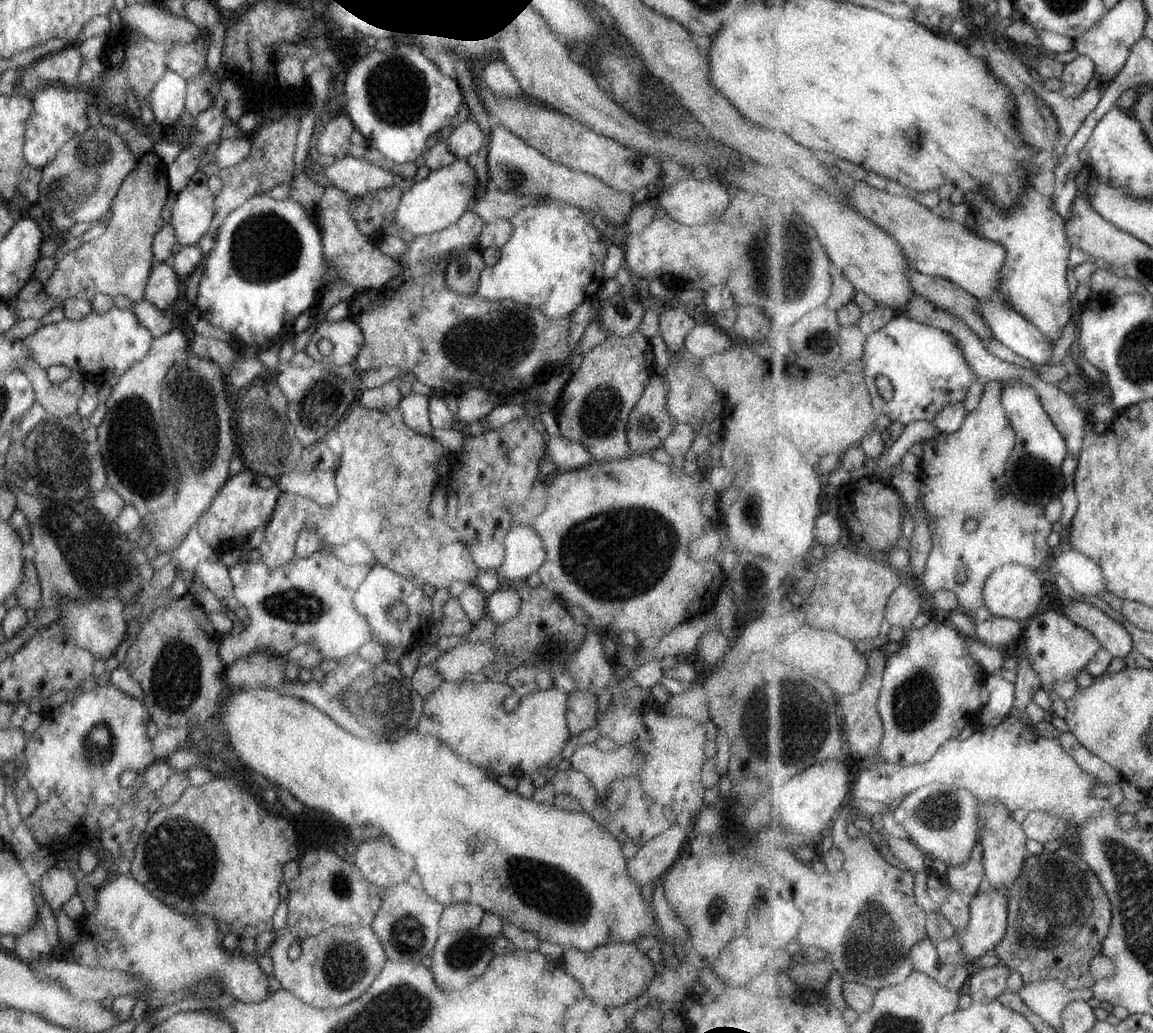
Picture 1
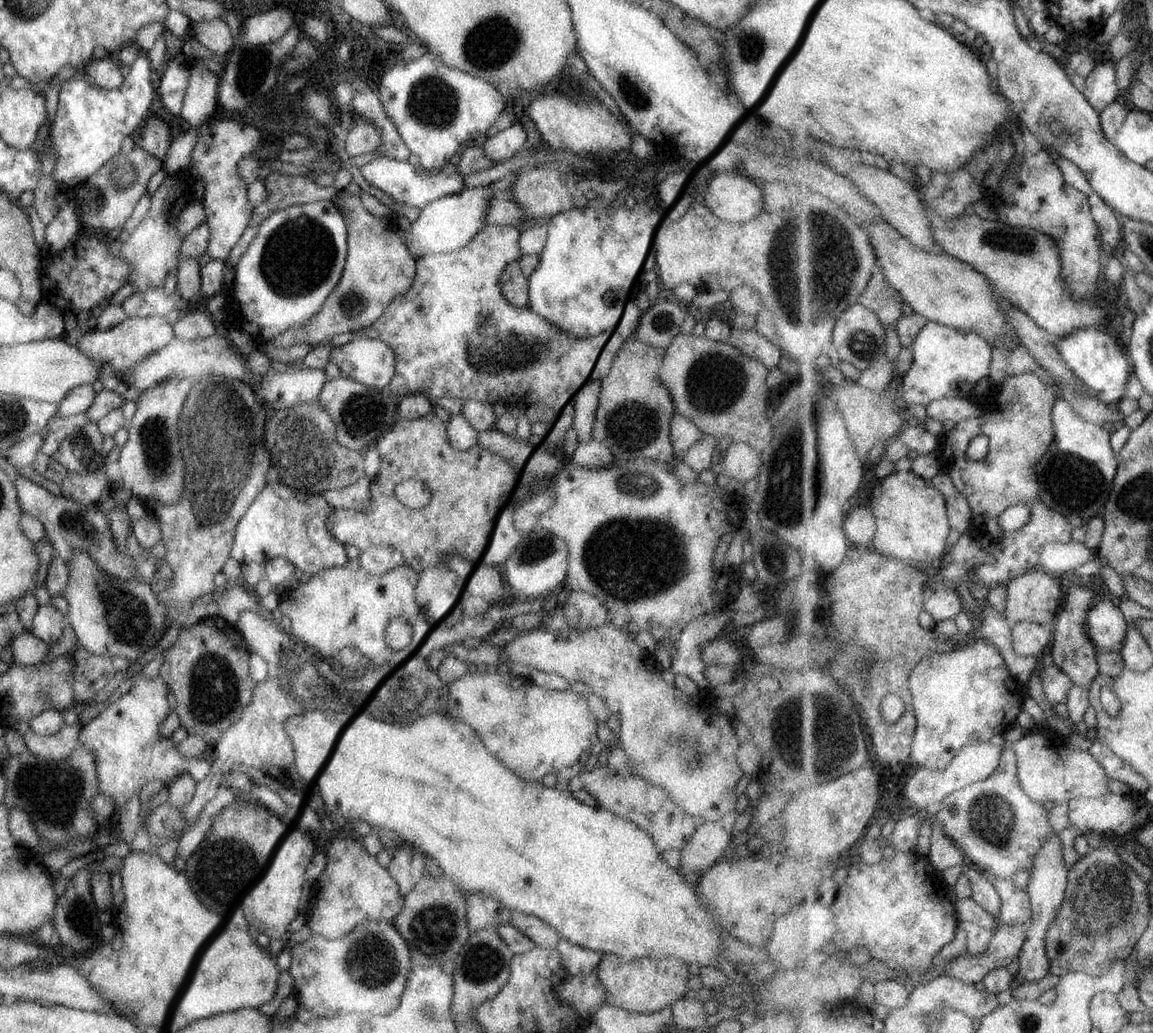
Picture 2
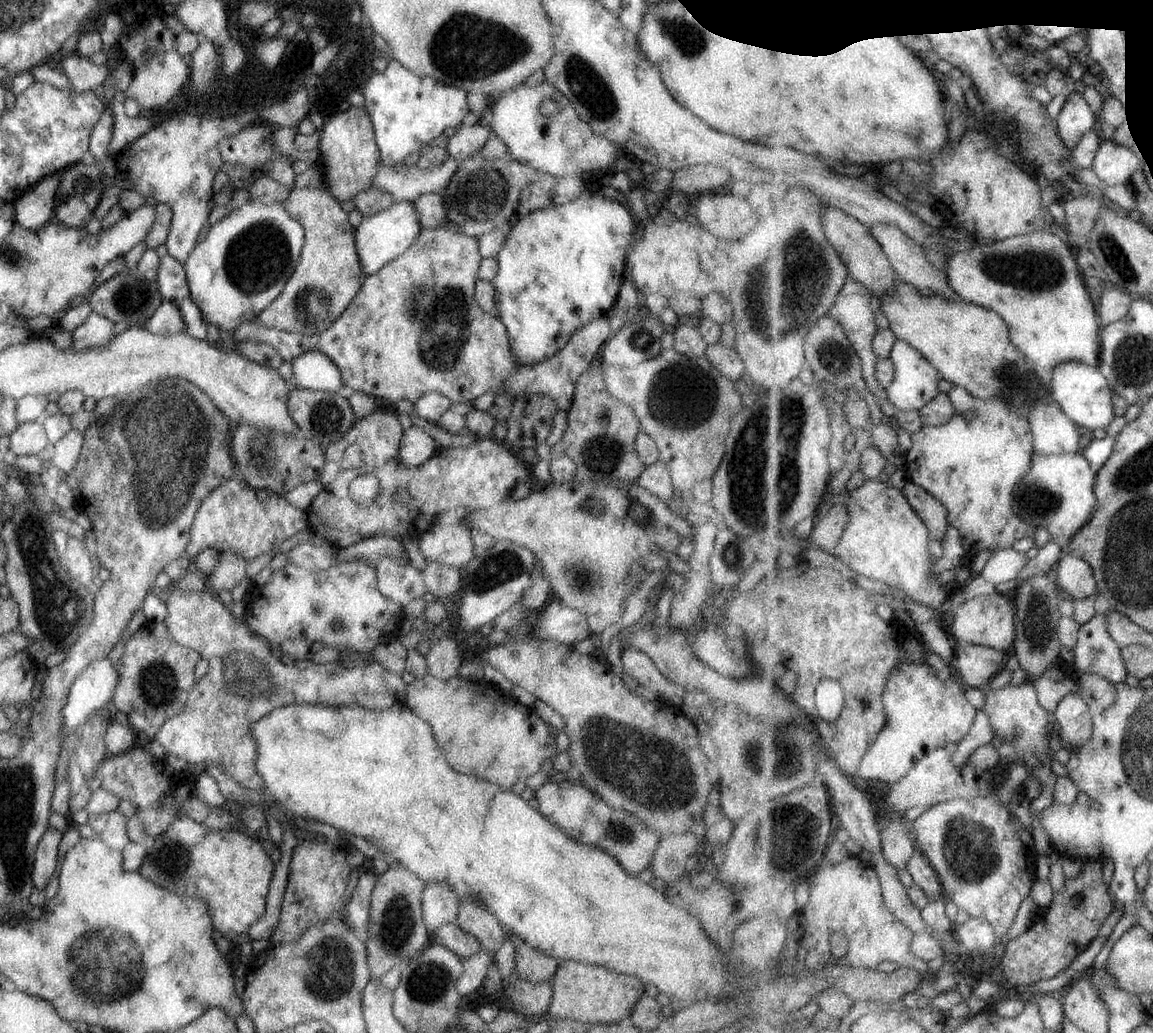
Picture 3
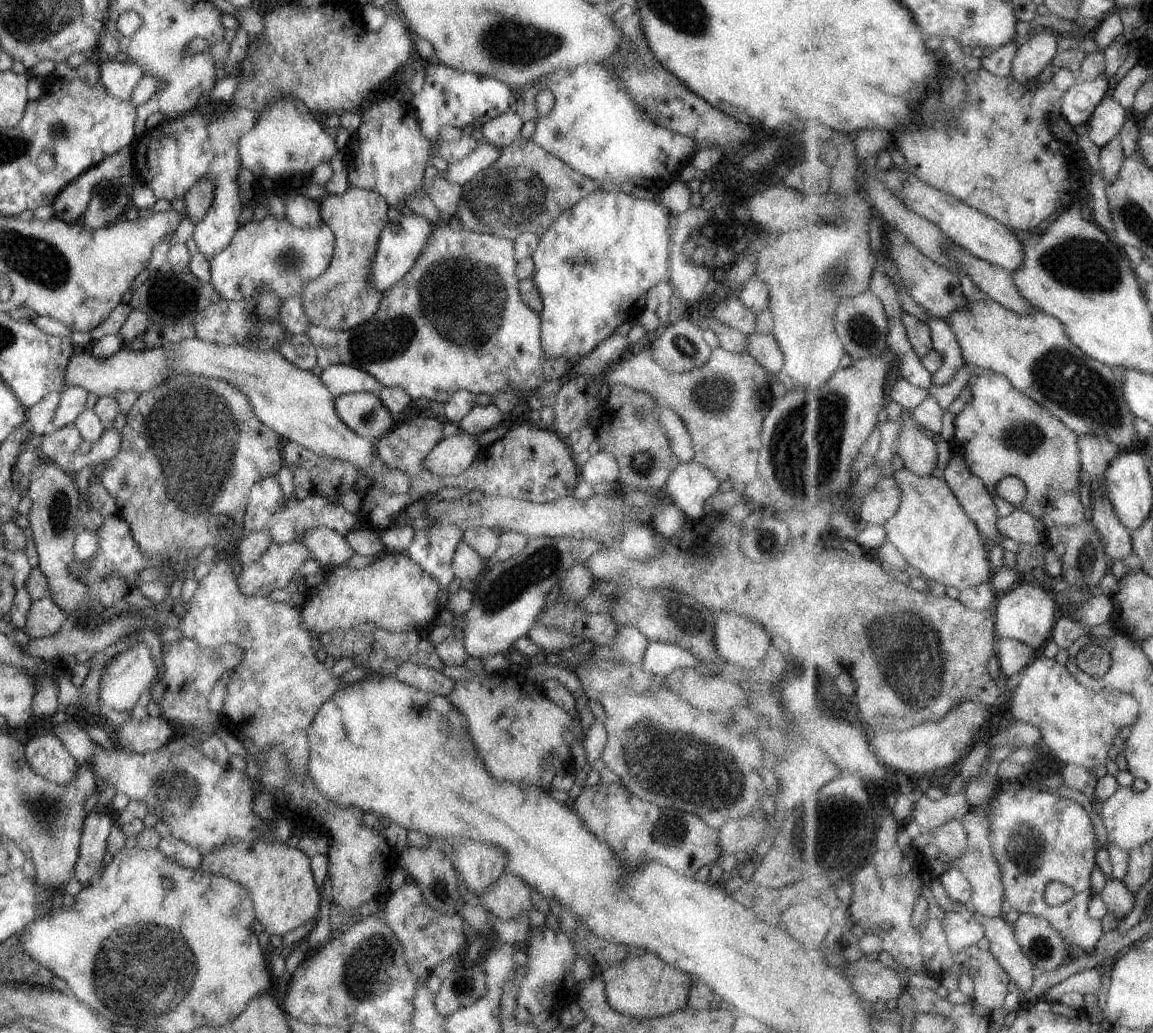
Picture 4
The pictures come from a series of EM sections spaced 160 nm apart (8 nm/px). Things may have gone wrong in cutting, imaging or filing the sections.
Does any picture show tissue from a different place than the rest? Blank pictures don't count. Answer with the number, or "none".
none

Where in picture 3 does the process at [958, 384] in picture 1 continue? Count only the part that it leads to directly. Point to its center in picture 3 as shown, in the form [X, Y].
[916, 381]

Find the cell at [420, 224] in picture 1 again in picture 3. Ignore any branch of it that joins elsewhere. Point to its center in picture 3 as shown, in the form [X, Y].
[380, 237]

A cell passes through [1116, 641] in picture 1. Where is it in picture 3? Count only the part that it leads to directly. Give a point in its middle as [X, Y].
[1141, 661]

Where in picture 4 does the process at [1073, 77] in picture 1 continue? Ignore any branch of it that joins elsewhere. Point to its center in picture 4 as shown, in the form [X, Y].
[1109, 119]

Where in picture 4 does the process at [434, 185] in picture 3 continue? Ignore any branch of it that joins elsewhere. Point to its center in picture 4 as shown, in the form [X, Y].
[459, 172]

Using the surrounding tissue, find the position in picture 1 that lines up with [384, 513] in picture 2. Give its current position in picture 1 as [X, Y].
[342, 503]

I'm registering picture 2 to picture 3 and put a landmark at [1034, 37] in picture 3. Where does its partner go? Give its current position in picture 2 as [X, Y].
[1060, 19]

